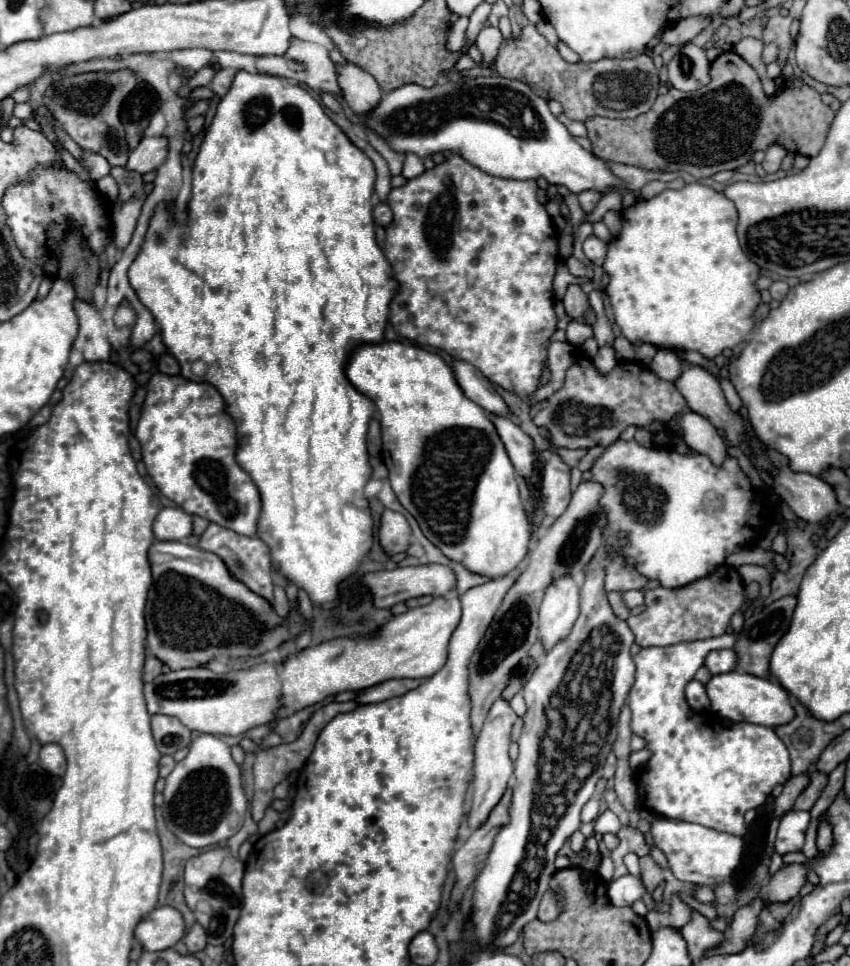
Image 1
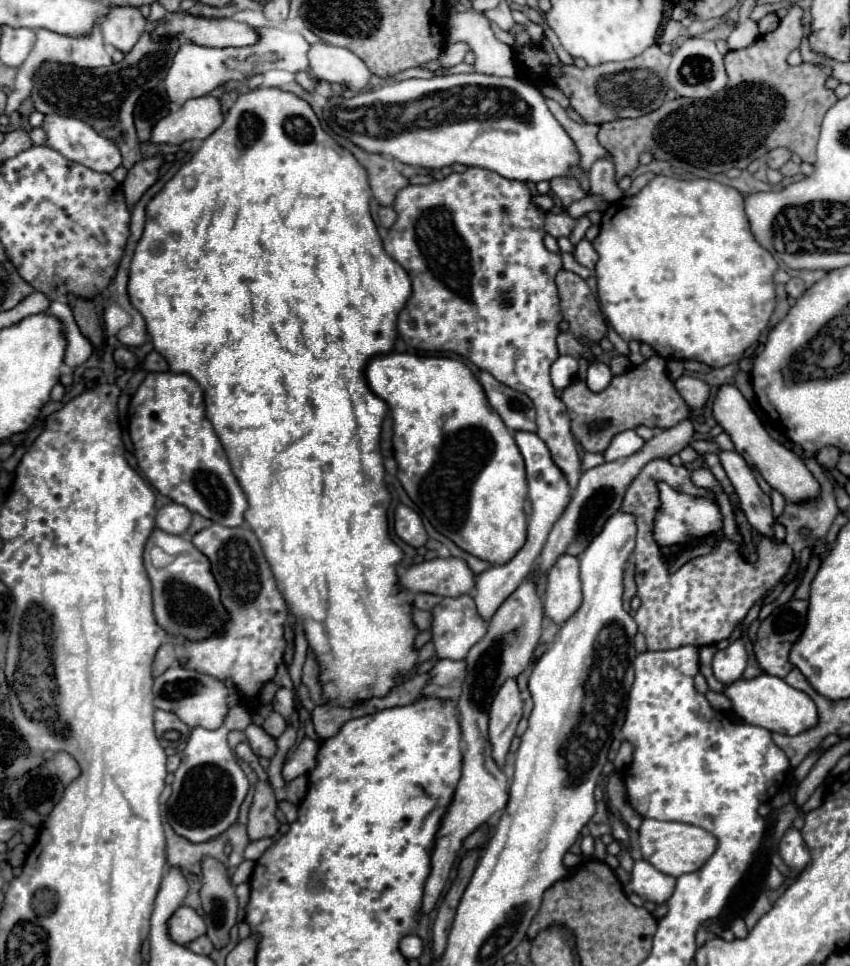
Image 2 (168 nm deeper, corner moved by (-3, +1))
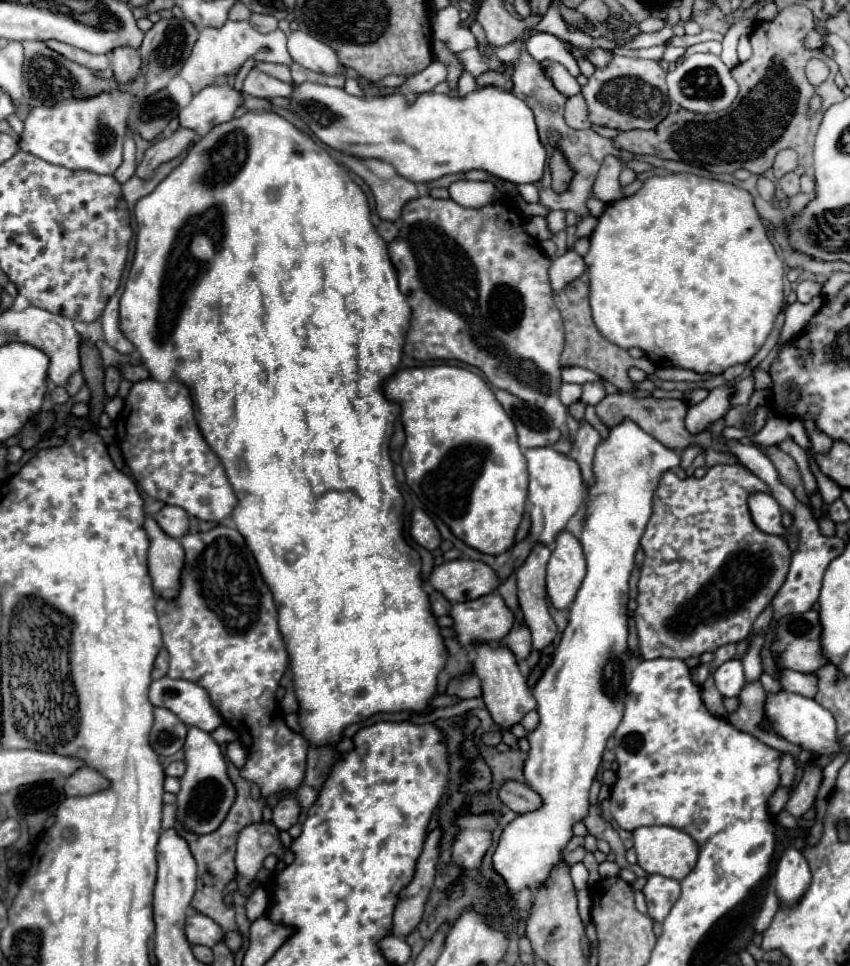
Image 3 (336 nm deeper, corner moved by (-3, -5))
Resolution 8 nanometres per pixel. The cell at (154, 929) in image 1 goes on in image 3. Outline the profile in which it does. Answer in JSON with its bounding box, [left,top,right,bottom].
[186,914,224,948]

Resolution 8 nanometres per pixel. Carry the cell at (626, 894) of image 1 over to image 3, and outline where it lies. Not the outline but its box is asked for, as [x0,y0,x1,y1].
[644,874,680,936]

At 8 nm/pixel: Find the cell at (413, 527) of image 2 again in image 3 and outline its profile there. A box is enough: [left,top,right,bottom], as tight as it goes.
[410,510,442,550]

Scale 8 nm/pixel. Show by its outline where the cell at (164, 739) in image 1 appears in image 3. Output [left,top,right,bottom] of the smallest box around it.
[150,708,186,756]

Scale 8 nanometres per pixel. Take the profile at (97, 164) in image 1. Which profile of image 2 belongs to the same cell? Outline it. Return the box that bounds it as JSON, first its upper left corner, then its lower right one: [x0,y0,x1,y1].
[42,114,122,172]

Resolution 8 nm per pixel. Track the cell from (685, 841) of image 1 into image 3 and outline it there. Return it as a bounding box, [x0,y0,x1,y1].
[634,826,698,880]

